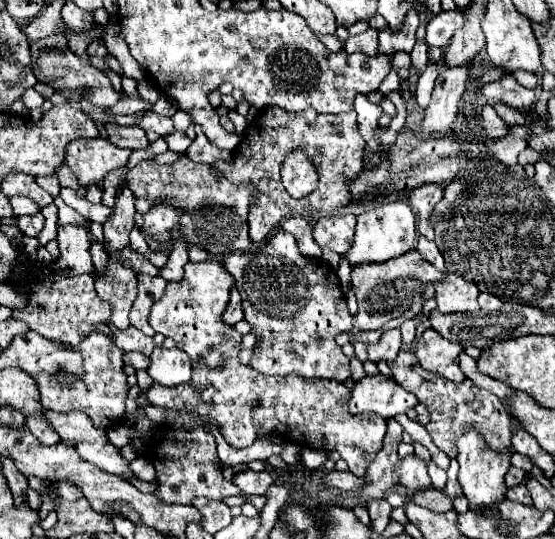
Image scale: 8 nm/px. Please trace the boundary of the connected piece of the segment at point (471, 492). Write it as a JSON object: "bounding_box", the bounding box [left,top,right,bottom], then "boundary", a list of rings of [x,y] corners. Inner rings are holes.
{"bounding_box":[456,427,512,515],"boundary":[[[470,427],[462,437],[456,439],[456,447],[458,447],[458,463],[460,463],[460,473],[458,473],[458,479],[460,479],[460,485],[462,485],[462,491],[464,495],[468,497],[470,501],[470,507],[476,509],[480,505],[488,507],[488,515],[494,513],[496,509],[496,503],[504,501],[504,493],[506,493],[506,485],[504,485],[504,475],[506,471],[512,467],[510,465],[510,457],[512,457],[512,451],[506,451],[506,453],[498,453],[494,449],[488,447],[488,443],[484,443],[482,435],[478,435],[478,431],[474,431],[474,427]]]}

